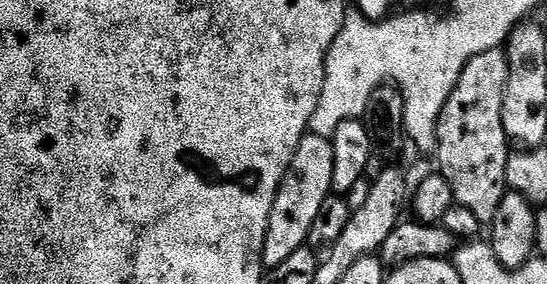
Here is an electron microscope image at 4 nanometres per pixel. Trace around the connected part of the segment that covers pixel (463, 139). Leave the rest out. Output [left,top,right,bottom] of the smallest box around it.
[437,50,512,225]

